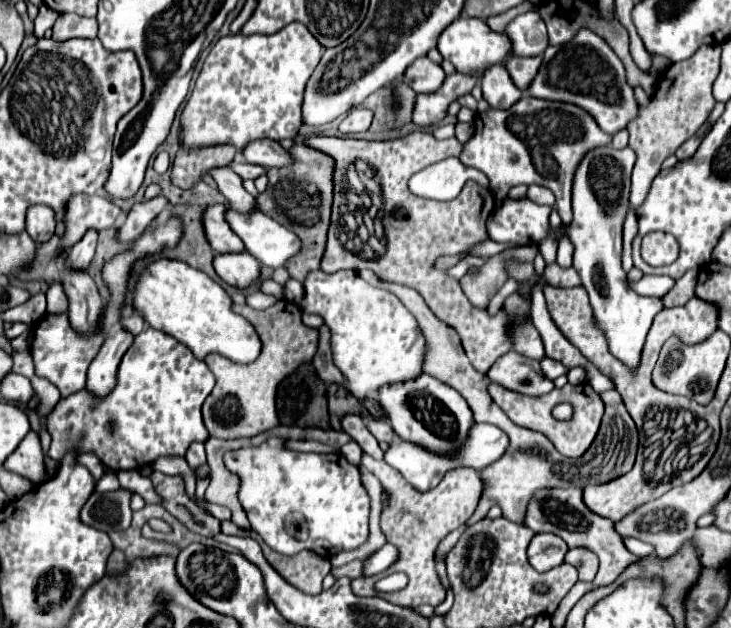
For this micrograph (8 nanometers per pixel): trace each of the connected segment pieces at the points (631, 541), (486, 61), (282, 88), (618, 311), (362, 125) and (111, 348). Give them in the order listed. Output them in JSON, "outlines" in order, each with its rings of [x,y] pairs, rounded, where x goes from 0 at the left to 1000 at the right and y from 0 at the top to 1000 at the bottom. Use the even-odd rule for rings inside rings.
{"outlines":[[[[855,855],[852,858],[852,865],[855,865],[855,871],[866,881],[866,884],[871,884],[871,887],[880,887],[880,884],[888,884],[888,881],[896,881],[896,874],[891,874],[885,865],[880,865],[880,861],[874,861],[874,858],[869,858],[869,855]]],[[[628,27],[617,37],[601,59],[598,78],[603,81],[606,94],[617,97],[625,113],[636,119],[658,123],[672,104],[691,104],[699,94],[699,62],[691,53],[680,53],[666,43],[663,30],[653,27]]],[[[401,33],[373,56],[311,56],[302,59],[289,84],[283,88],[278,110],[267,129],[264,148],[248,180],[245,202],[245,231],[256,237],[278,237],[294,231],[319,231],[324,240],[332,240],[343,225],[368,218],[368,221],[401,221],[415,199],[412,193],[412,161],[415,139],[425,123],[425,113],[434,107],[442,88],[439,68],[425,56],[425,49]]],[[[822,234],[814,240],[806,240],[792,263],[792,272],[787,275],[784,291],[784,352],[778,358],[767,358],[759,368],[759,381],[767,384],[767,377],[778,377],[787,400],[784,400],[784,425],[792,435],[806,476],[808,489],[814,495],[814,508],[819,521],[825,521],[833,553],[844,572],[858,578],[863,588],[874,581],[874,565],[880,556],[884,535],[893,514],[893,505],[907,492],[907,476],[902,473],[877,473],[871,470],[855,441],[855,432],[850,425],[850,403],[852,403],[852,355],[855,342],[860,339],[860,304],[863,304],[863,269],[869,260],[869,244],[863,237],[841,240],[839,234]]],[[[483,174],[464,199],[466,212],[491,212],[491,209],[502,209],[505,196],[510,189],[510,180],[502,174]]],[[[160,521],[141,546],[135,565],[127,572],[122,591],[119,591],[119,619],[135,632],[146,629],[157,613],[157,594],[166,568],[179,553],[185,533],[171,527],[168,521]]]]}

